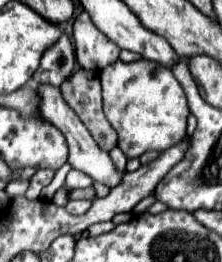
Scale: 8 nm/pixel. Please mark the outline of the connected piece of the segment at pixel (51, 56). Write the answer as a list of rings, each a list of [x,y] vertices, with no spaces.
[[[61,36],[59,42],[55,42],[51,50],[47,50],[45,56],[41,58],[39,68],[33,74],[33,80],[37,84],[49,84],[59,88],[73,74],[73,68],[75,68],[73,44],[69,42],[67,36]]]

